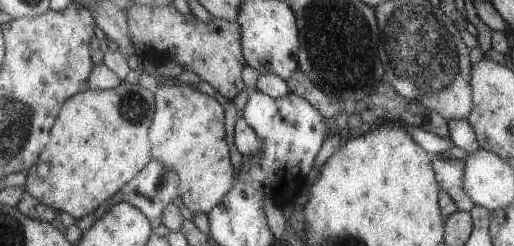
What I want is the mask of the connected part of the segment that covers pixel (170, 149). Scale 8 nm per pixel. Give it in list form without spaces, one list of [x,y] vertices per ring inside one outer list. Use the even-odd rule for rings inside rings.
[[[188,83],[162,84],[156,88],[154,94],[157,94],[157,108],[149,134],[153,141],[154,160],[162,162],[168,168],[174,168],[174,172],[178,174],[178,192],[183,205],[193,214],[208,214],[234,186],[234,168],[230,164],[230,150],[224,140],[224,108],[214,97]]]

